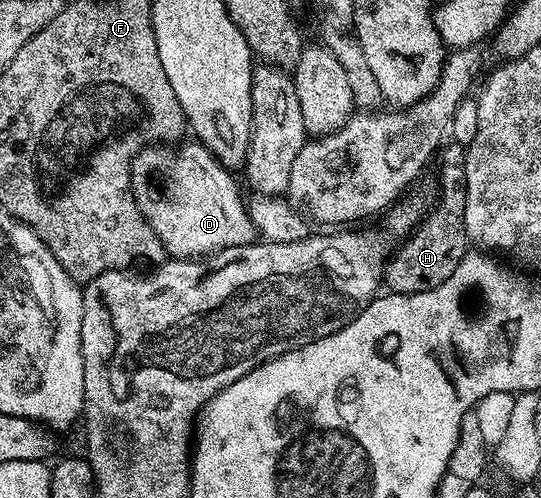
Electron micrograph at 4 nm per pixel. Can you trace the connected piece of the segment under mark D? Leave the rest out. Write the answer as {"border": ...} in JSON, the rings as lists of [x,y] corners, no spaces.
{"border":[[[184,142],[177,152],[168,146],[143,148],[132,162],[130,183],[132,199],[144,221],[158,234],[167,255],[172,258],[204,258],[230,246],[251,244],[257,239],[256,225],[248,216],[248,204],[240,197],[240,188],[231,171],[213,156],[212,151],[199,142]]]}

